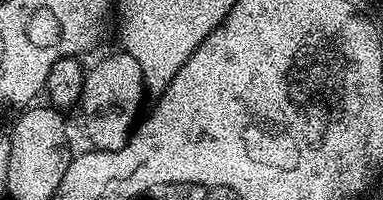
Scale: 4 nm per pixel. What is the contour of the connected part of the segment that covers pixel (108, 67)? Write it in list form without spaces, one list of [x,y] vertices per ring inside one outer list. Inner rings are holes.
[[[116,51],[87,70],[81,104],[96,114],[88,123],[89,143],[95,150],[115,152],[122,149],[135,126],[136,113],[146,97],[146,82],[140,63],[131,54]]]

